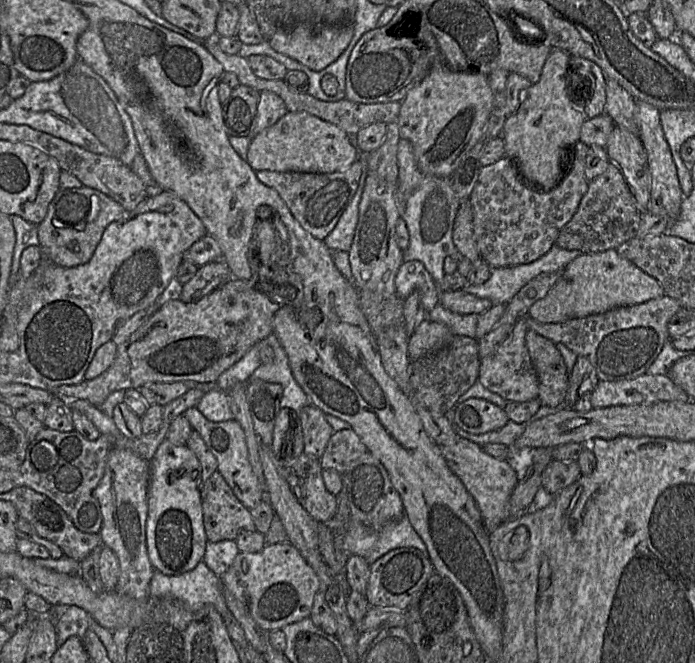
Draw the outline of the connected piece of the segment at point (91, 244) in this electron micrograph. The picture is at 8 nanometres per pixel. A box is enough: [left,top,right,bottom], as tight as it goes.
[37,186,127,268]

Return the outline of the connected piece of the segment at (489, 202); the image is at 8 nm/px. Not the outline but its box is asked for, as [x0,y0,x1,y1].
[469,141,589,268]

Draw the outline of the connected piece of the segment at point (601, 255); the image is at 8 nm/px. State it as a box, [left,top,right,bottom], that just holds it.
[528,249,664,324]

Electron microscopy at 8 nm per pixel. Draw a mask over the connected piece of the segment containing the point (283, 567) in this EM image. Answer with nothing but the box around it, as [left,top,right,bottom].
[220,542,320,631]

